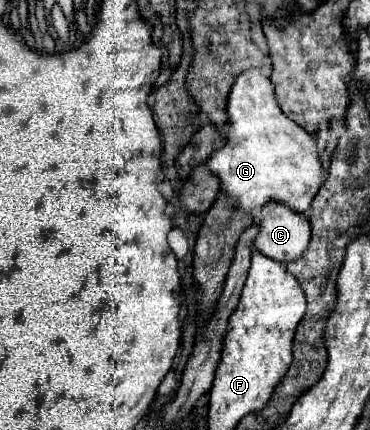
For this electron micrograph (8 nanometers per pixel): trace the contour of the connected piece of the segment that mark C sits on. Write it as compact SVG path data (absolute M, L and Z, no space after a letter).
M269 202L261 210L255 248L283 264L299 258L309 246L311 226L305 214L287 210L281 202Z

